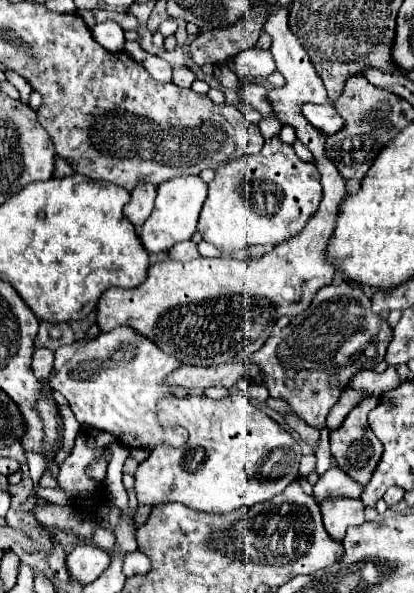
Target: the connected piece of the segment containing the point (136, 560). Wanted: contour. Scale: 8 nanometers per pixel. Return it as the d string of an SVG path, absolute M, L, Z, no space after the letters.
M133 551L133 553L125 553L123 555L123 573L125 577L133 577L133 575L143 575L149 569L149 561L147 557L143 557L143 553Z

